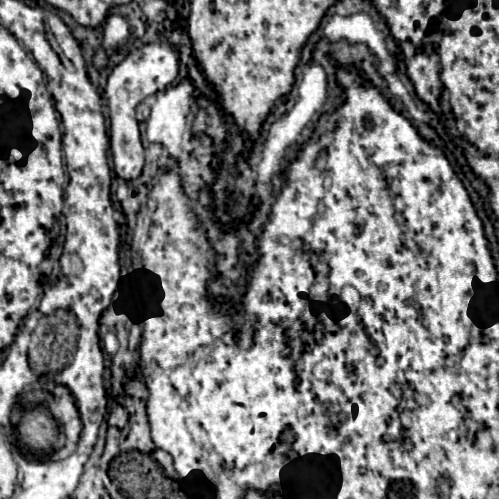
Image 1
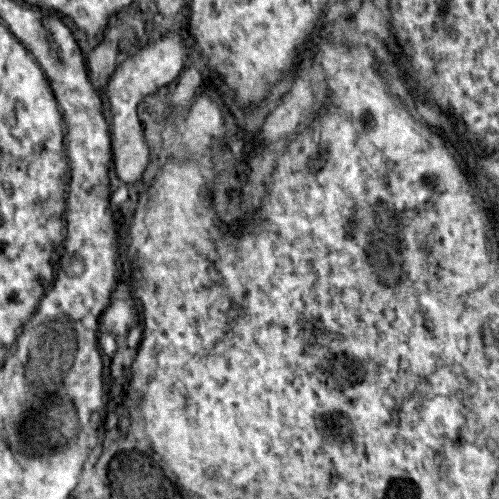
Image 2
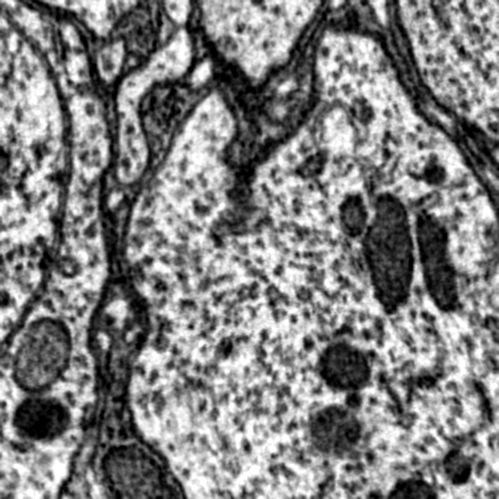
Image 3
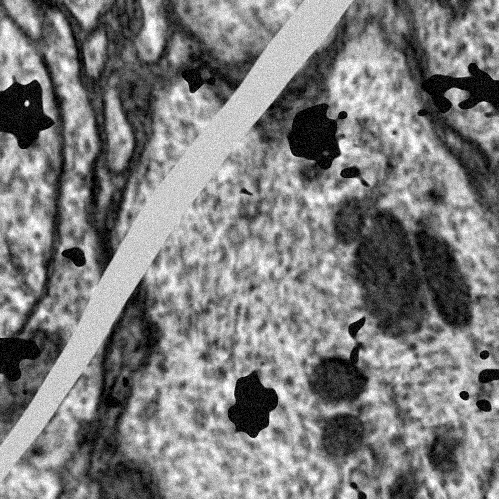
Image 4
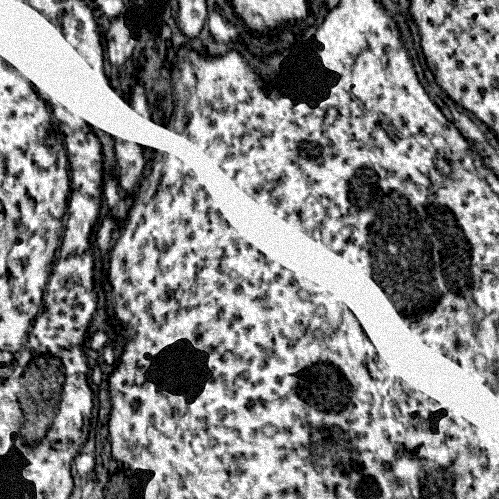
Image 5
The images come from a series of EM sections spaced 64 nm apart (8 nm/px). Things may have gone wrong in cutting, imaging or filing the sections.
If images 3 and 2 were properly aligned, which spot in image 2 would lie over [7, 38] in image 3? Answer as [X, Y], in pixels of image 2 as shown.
[0, 41]

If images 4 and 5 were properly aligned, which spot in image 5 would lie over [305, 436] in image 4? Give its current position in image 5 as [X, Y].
[288, 438]

